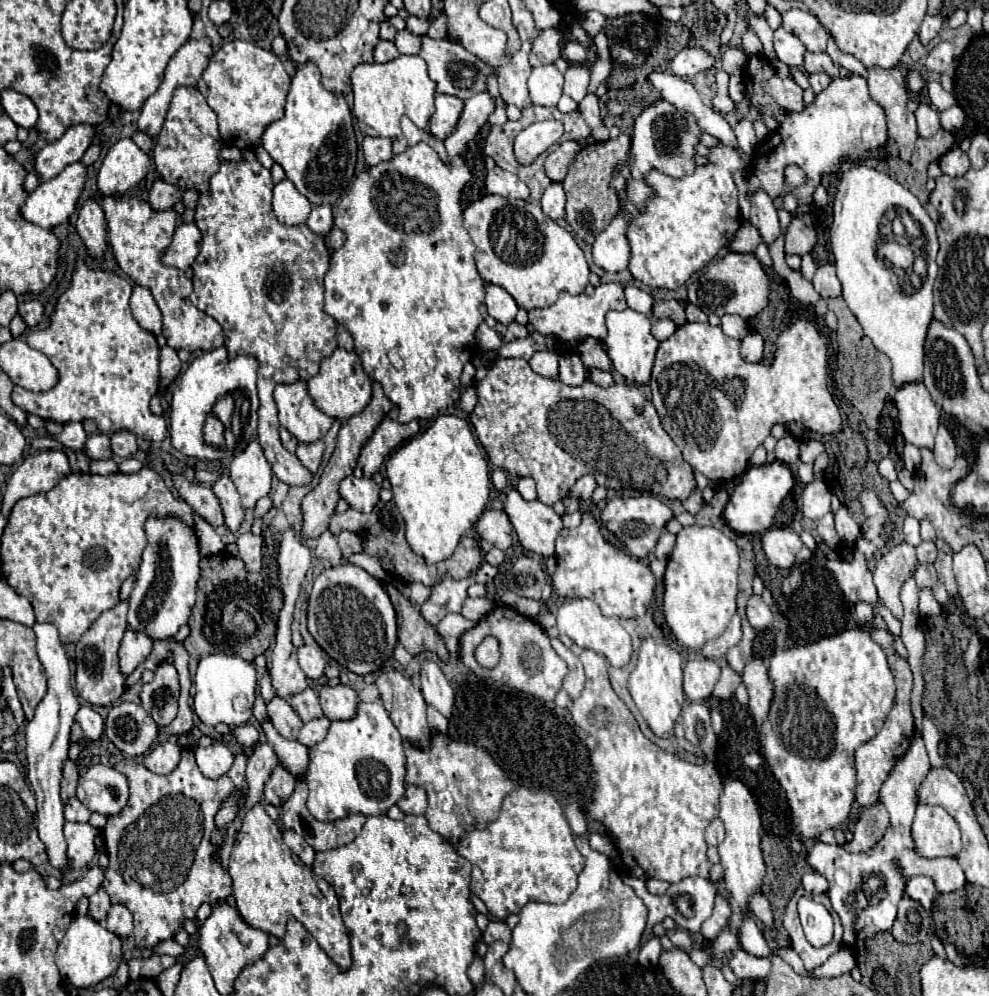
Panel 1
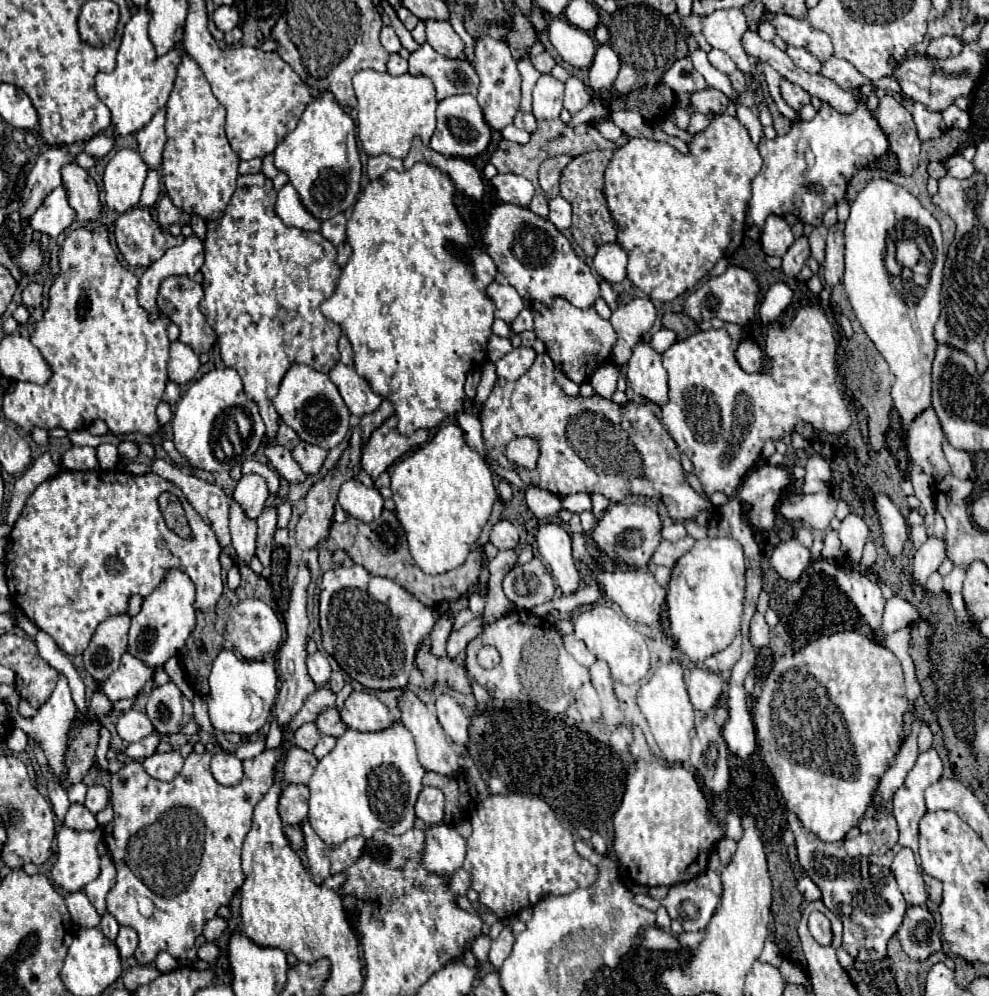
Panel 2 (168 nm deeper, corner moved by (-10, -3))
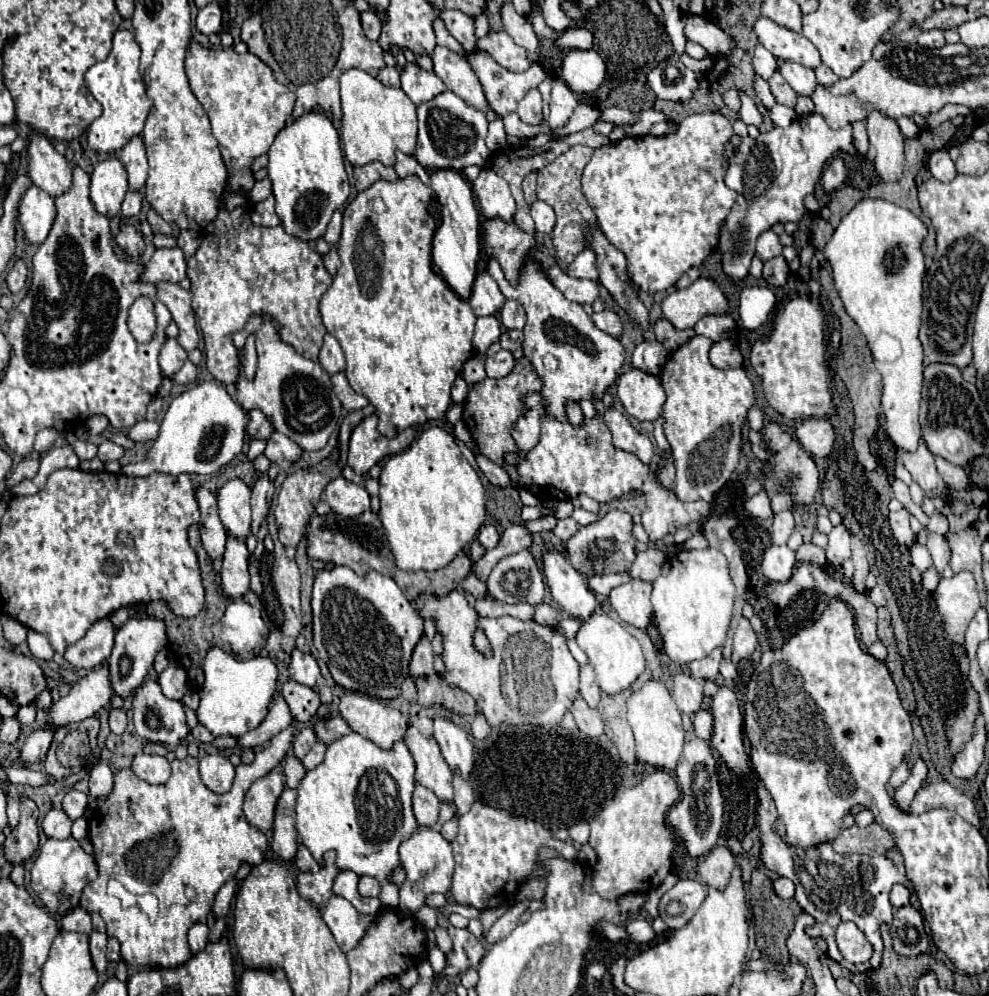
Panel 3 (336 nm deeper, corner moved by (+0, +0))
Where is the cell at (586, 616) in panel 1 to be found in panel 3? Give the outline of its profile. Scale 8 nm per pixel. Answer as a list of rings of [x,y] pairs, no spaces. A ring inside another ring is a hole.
[[[594,611],[594,615],[586,619],[586,623],[580,625],[576,641],[580,649],[584,649],[584,653],[588,655],[596,671],[596,681],[600,689],[608,695],[628,689],[638,679],[638,675],[644,671],[644,655],[642,655],[642,649],[636,637],[630,635],[612,615],[604,611]]]

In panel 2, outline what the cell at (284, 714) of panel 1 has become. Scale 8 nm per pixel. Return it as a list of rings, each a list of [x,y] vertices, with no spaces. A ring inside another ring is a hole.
[[[304,724],[304,726],[298,728],[296,734],[294,734],[296,746],[304,748],[306,752],[312,752],[318,740],[320,740],[320,730],[318,730],[314,724]]]

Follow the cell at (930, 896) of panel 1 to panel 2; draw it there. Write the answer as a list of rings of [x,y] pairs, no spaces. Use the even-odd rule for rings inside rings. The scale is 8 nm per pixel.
[[[902,848],[894,862],[892,862],[892,874],[896,876],[896,882],[904,894],[906,904],[910,906],[926,906],[928,894],[926,894],[926,886],[922,880],[922,874],[916,866],[914,854],[910,848]]]

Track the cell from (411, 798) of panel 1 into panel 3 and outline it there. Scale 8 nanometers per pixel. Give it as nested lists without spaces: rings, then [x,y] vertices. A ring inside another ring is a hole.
[[[420,783],[416,785],[412,795],[412,807],[414,807],[414,817],[422,827],[432,827],[438,821],[440,801],[430,789],[422,787]]]

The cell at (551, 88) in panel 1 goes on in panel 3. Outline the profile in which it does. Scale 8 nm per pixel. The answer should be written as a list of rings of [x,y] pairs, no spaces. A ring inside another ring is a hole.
[[[530,89],[518,103],[518,115],[528,125],[538,125],[542,121],[542,95],[538,89]]]

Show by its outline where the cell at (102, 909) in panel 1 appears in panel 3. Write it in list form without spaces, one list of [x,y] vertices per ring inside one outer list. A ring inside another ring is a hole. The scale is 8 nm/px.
[[[92,931],[90,933],[90,953],[92,953],[92,961],[94,961],[94,967],[98,973],[104,973],[106,969],[106,941],[108,941],[108,935],[102,933],[102,931]]]

